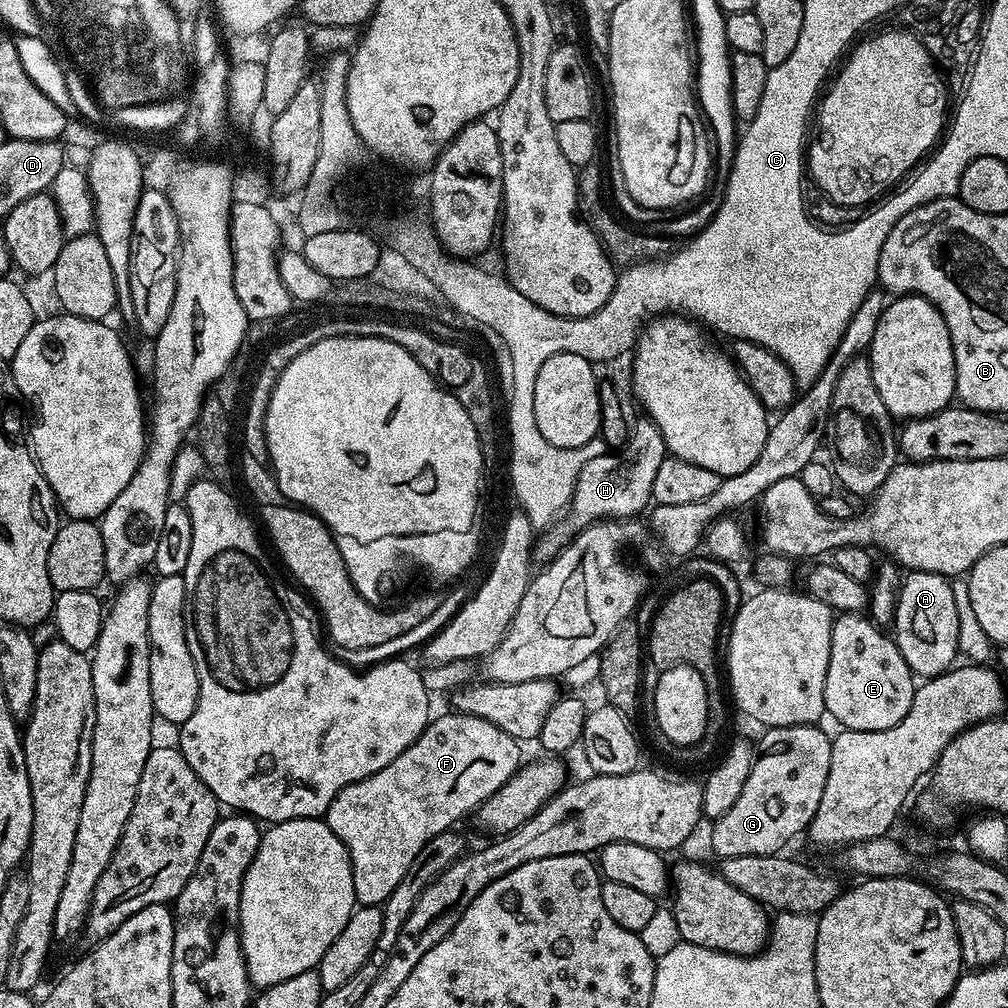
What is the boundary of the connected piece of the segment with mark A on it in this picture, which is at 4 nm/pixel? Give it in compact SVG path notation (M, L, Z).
M909 571L900 581L900 594L896 599L894 639L906 666L920 678L940 676L957 663L958 606L954 603L952 580L937 572Z

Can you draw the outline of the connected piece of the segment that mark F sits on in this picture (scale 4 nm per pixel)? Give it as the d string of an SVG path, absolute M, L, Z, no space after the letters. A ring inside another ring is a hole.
M455 710L449 713L449 716L440 716L437 720L435 717L429 722L417 740L402 750L390 766L382 766L378 774L370 774L370 778L362 778L346 786L336 795L334 802L330 802L326 823L348 851L357 905L383 905L394 886L406 878L406 870L410 870L422 846L426 846L430 838L456 826L467 812L468 815L475 813L480 803L497 792L521 766L521 741L506 734L506 730L498 730L498 726L494 726L494 722L486 722L486 718L468 716Z

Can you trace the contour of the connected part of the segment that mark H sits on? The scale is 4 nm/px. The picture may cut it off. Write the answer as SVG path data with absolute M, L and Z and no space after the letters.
M641 418L637 424L635 421L631 425L628 443L623 448L593 460L585 460L566 515L555 526L541 531L535 537L535 559L540 562L552 560L571 542L573 536L578 535L584 528L589 528L597 520L639 517L640 511L653 503L654 477L658 475L658 466L662 466L667 455L668 447L658 426L654 426L652 420Z

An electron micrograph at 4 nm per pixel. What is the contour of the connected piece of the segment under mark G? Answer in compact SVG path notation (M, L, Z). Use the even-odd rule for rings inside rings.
M816 724L802 726L786 726L770 728L758 743L756 761L750 770L750 778L746 778L746 786L742 786L742 794L738 794L738 802L726 810L712 827L712 848L717 857L741 856L742 854L783 853L784 848L796 835L803 833L814 814L818 810L818 802L822 802L822 790L826 790L826 777L830 774L830 750L832 736L824 733Z

